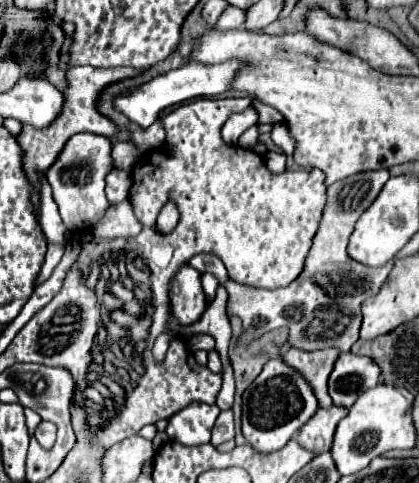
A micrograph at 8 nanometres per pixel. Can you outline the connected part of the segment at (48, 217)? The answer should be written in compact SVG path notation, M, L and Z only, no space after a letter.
M40 177L40 183L42 183L42 187L40 187L40 225L42 225L44 235L48 237L48 255L46 255L42 275L38 281L38 283L43 283L61 260L70 233L60 219L58 205L52 197L52 187L48 185L48 181L44 177Z

